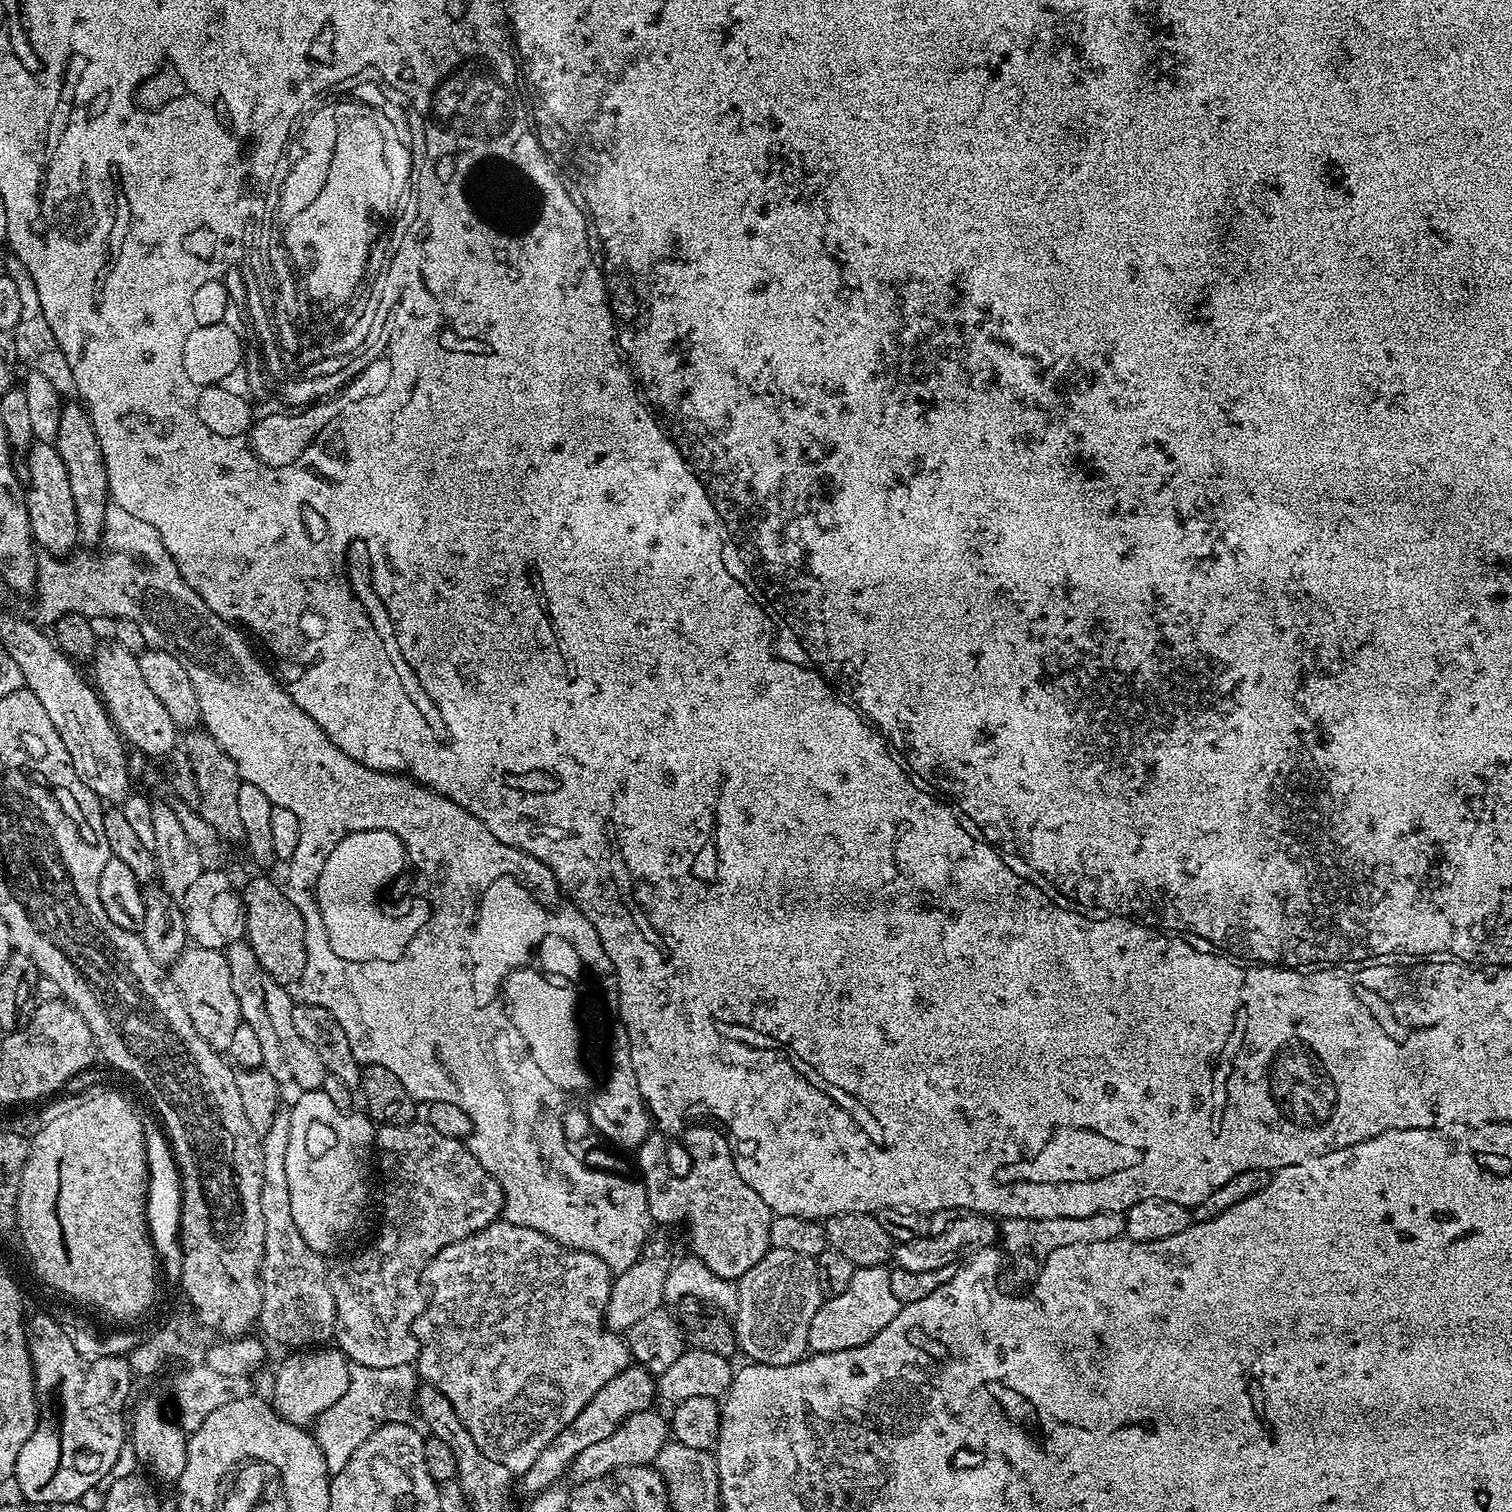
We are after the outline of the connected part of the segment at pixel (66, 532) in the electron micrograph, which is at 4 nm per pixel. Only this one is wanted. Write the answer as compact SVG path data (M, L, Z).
M33 443L32 447L27 449L26 456L28 456L26 503L33 541L41 549L44 547L43 551L47 555L57 558L67 557L77 547L80 527L78 510L74 510L74 493L70 491L70 478L66 474L66 465L52 444Z

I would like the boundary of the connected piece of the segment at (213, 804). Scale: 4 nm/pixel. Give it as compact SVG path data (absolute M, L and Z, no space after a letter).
M192 730L183 737L182 748L188 752L190 763L194 770L194 779L201 794L200 817L207 822L221 841L229 840L232 844L240 844L244 838L242 817L238 811L238 790L241 786L238 766L226 750L206 730Z

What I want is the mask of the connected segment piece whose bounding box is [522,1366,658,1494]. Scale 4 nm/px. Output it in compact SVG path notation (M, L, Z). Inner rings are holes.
M639 1366L624 1368L614 1378L610 1378L610 1382L606 1382L606 1386L602 1386L602 1390L598 1390L590 1402L586 1402L582 1414L578 1414L578 1418L574 1418L574 1422L570 1422L570 1426L566 1426L566 1430L562 1430L562 1434L558 1434L558 1438L554 1438L554 1442L550 1442L550 1446L546 1446L538 1458L534 1458L530 1470L523 1472L522 1480L528 1494L545 1492L553 1487L559 1481L556 1479L560 1474L563 1475L569 1469L572 1460L586 1446L614 1434L614 1430L618 1430L620 1424L634 1413L651 1409L654 1404L652 1399L655 1401L658 1396L656 1381L657 1377L653 1373Z

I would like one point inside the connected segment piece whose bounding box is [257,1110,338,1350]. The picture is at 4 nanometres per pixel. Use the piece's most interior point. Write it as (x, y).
(296, 1309)

